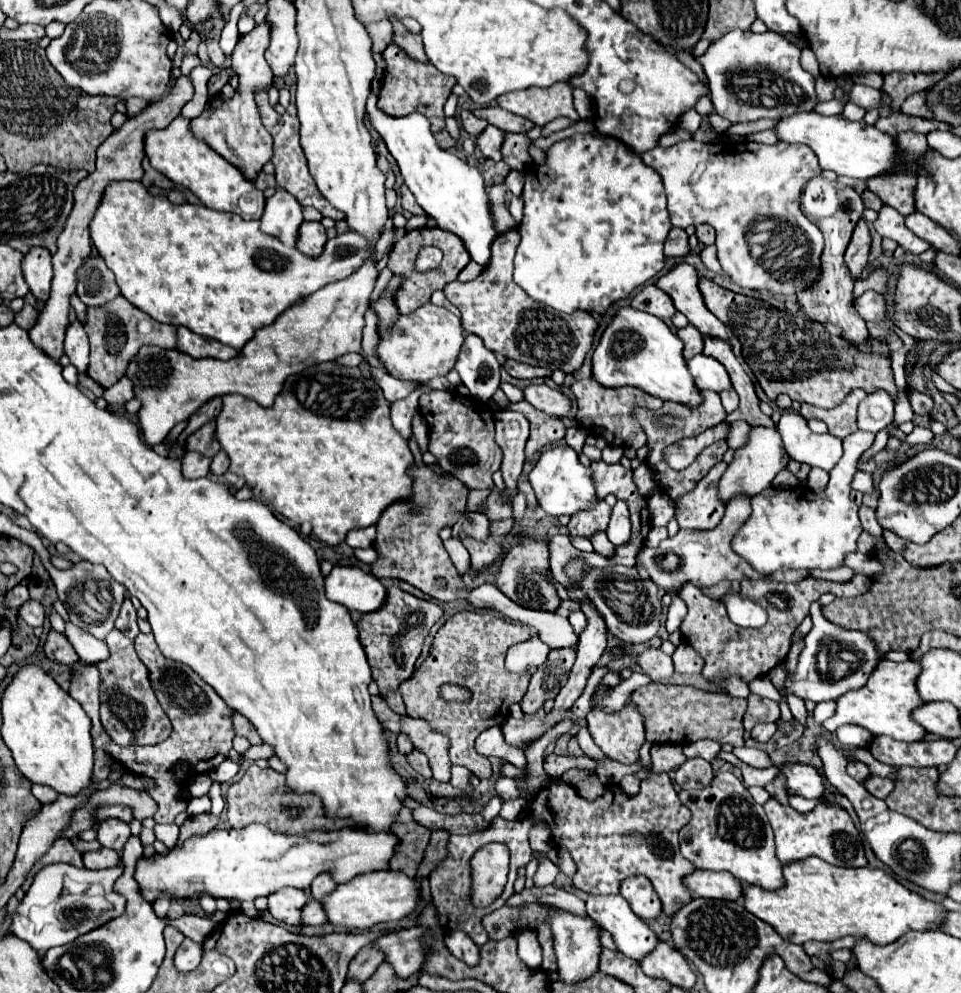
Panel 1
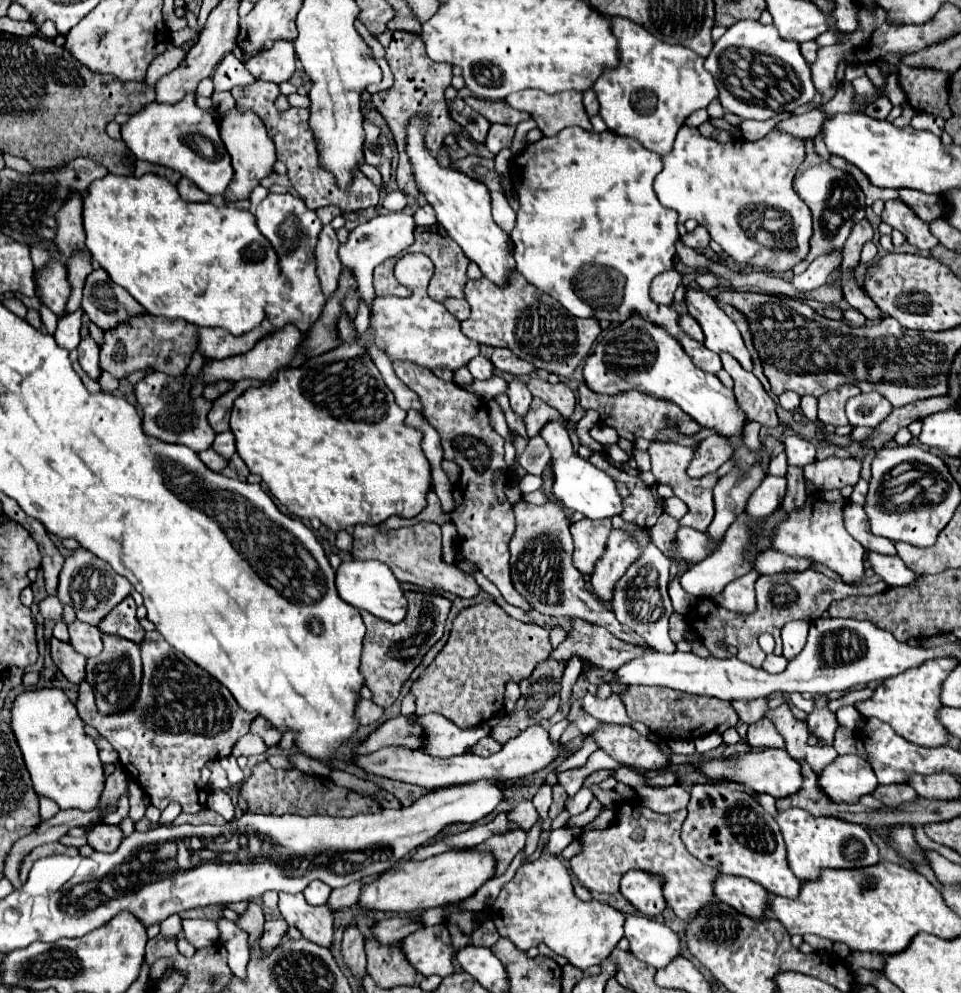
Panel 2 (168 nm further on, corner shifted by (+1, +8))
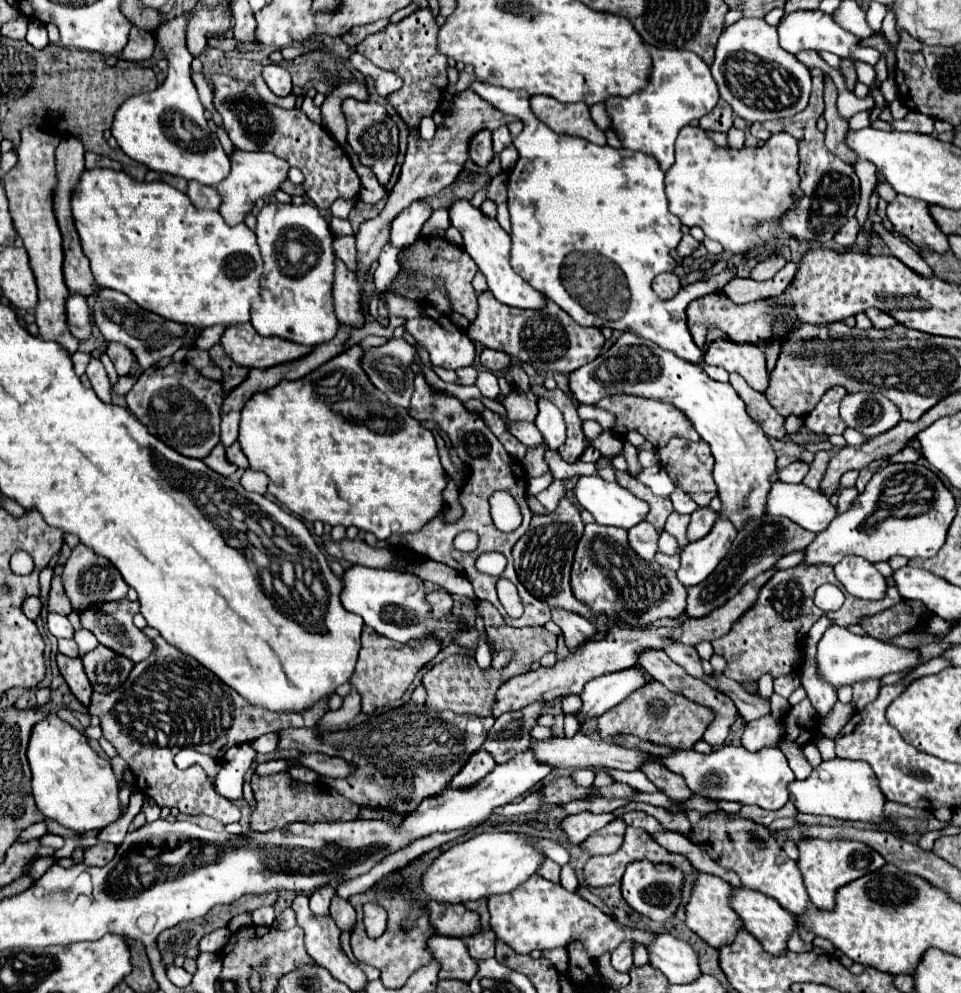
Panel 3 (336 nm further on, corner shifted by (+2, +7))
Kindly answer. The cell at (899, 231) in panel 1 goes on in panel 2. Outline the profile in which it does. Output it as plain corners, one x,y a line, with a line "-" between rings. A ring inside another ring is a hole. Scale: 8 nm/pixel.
900,199
886,201
882,221
892,229
898,229
906,237
906,241
918,249
930,251
938,245
938,239
930,233
930,227

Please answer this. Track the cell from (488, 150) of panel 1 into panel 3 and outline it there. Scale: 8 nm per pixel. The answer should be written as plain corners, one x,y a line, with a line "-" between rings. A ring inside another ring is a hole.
501,126
501,128
497,128
495,132
493,132
493,152
495,152
495,156
499,156
501,154
501,150
505,148
505,146
509,146
511,144
511,134
509,134
509,128
507,126

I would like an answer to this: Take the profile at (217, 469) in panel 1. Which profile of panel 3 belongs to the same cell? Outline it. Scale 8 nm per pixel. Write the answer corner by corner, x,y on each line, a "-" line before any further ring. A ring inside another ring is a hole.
229,412
227,416
223,416
221,422
221,444
229,448
237,440
237,432
239,432
239,412

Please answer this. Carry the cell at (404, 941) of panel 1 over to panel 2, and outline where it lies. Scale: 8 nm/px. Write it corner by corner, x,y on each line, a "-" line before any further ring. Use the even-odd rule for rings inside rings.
446,925
422,927
400,943
402,943
402,949
404,949
408,961
412,963
412,967
418,969
422,975
448,977
448,975
456,973
456,969
452,965
456,951
452,947

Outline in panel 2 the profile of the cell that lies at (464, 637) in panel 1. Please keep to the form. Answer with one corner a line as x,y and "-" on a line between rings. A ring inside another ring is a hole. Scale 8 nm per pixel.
490,599
482,601
482,605
468,607
454,619
444,649
412,685
416,713
440,713
458,727
480,725
500,713
504,685
526,679
538,661
548,659
550,651
552,647
544,627
512,619

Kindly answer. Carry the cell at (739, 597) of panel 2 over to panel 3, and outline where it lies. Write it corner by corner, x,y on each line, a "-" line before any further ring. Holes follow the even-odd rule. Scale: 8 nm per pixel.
795,550
783,557
781,557
775,564
775,568
779,570
787,569
790,567
794,567
802,563
805,555
805,550

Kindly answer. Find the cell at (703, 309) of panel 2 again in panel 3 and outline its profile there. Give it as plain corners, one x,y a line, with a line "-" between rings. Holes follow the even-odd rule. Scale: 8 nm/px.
729,338
715,340
705,352
705,364
721,366
727,372
737,372
751,388
759,392
767,390
765,356
755,344
739,344

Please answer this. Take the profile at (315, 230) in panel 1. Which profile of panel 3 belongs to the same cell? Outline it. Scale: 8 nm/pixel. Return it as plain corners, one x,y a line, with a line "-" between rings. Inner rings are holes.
335,258
335,278
333,278
333,304
337,320
343,324
353,324
355,328
365,326
365,318
361,314
359,304
359,288
355,282
355,274
349,272
341,258

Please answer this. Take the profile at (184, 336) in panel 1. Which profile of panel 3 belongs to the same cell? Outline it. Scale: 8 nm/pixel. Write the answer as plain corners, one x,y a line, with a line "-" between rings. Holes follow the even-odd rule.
251,324
225,328
219,344
235,364
245,368
271,368
311,352
309,346
293,344
291,340
281,340
279,336
261,336

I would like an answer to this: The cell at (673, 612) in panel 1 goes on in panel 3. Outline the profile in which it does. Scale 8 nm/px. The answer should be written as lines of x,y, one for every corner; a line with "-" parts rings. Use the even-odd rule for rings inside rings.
843,556
843,560
835,564
835,576
845,590
857,598
879,600
885,596
885,578
861,556

